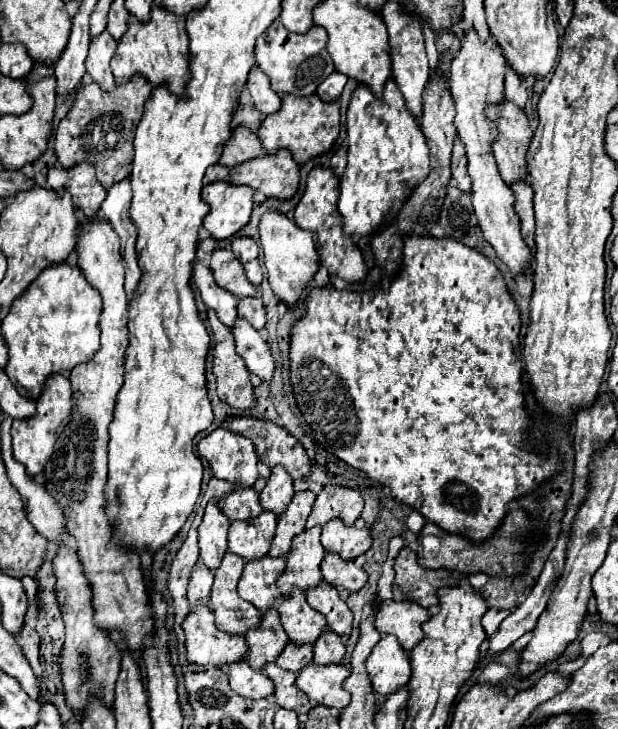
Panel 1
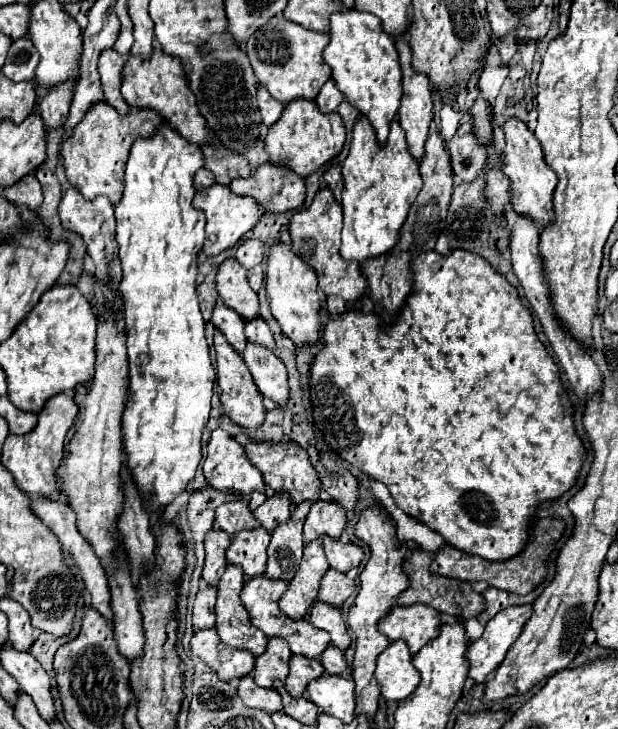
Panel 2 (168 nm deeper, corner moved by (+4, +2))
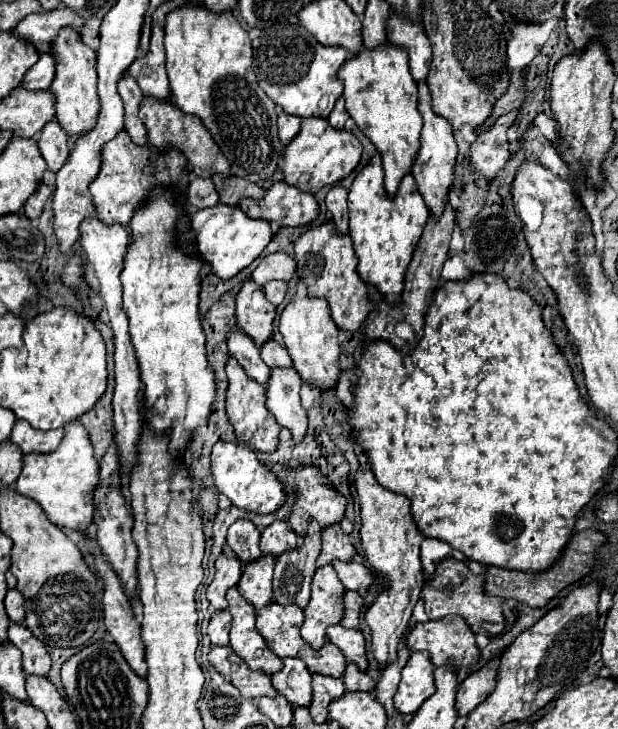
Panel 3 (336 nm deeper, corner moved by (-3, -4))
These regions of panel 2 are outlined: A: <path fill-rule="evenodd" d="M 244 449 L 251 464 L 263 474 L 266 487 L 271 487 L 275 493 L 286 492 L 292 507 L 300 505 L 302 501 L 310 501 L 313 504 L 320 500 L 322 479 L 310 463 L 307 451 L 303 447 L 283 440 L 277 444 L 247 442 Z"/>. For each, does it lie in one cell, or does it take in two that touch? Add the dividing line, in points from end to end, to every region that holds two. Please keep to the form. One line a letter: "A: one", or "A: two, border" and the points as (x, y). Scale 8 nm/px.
A: one

